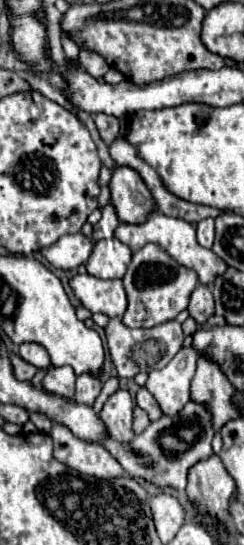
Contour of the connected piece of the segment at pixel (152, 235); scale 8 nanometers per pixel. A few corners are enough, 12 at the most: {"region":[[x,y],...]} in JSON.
{"region":[[154,211],[144,225],[120,223],[132,249],[156,243],[200,283],[214,285],[226,265],[198,243],[194,225]]}

